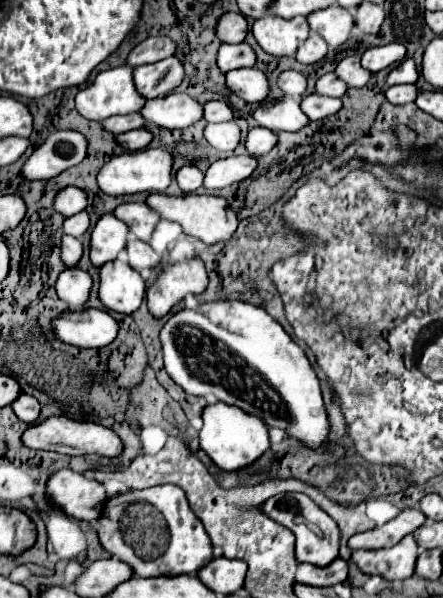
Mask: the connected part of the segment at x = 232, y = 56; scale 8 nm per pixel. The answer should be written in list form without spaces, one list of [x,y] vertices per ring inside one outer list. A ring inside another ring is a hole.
[[[242,42],[242,44],[222,44],[218,50],[218,68],[222,72],[234,70],[234,68],[246,68],[254,66],[256,54],[254,50]]]

